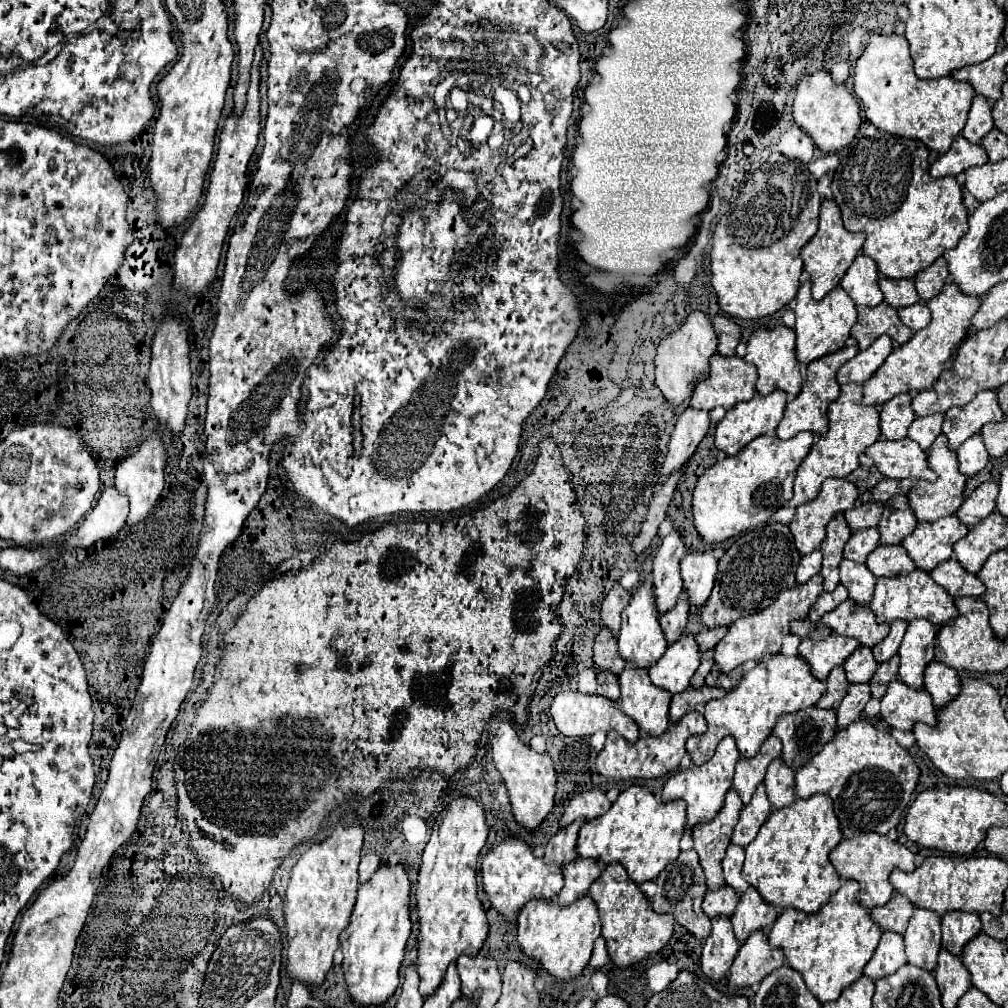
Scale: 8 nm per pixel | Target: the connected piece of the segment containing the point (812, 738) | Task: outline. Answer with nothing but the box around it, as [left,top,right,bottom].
[773,707,837,769]

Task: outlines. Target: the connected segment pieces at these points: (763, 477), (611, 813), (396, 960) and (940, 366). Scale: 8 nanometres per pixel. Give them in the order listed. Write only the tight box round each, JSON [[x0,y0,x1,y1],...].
[[693,433,815,543],[577,785,685,883],[341,863,411,1007],[863,283,981,405]]

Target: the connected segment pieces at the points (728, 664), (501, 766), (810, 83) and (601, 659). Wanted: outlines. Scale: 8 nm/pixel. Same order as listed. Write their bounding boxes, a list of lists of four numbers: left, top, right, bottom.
[[715,575,821,673],[491,721,557,831],[793,69,861,153],[593,627,627,673]]

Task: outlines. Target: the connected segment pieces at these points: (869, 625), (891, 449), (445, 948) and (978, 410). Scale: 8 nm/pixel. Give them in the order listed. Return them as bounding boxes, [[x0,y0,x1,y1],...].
[[821,599,889,647],[865,439,937,481],[417,797,489,995],[943,391,1005,449]]

